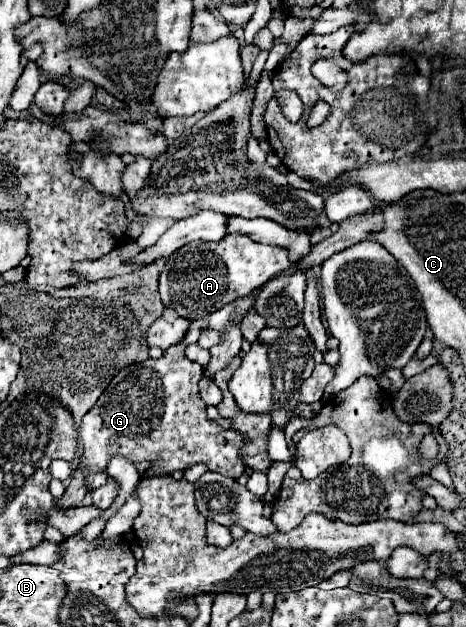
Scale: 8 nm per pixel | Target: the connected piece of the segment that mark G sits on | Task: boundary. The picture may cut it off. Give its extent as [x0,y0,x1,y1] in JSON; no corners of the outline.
[58,292,254,510]

